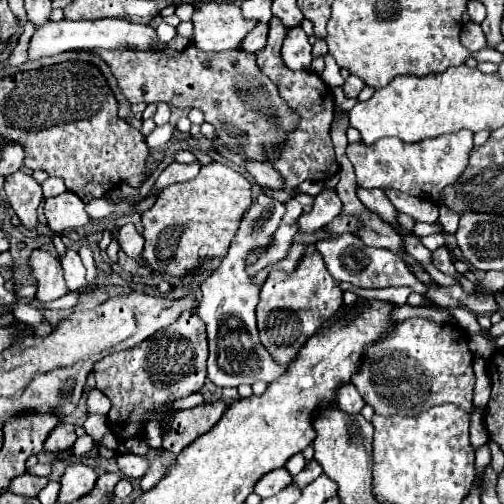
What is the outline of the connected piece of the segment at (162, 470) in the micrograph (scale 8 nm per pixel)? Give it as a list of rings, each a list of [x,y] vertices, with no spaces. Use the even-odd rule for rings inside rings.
[[[151,447],[143,457],[147,459],[149,469],[147,469],[147,473],[143,475],[143,479],[141,479],[141,489],[143,489],[143,491],[149,491],[149,489],[151,489],[159,479],[163,479],[165,473],[175,465],[175,455],[169,453],[167,449],[163,449],[163,447],[159,447],[159,449],[153,449],[153,447]]]

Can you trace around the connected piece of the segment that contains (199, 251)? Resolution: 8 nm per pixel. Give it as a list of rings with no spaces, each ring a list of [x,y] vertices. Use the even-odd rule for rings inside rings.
[[[219,161],[201,165],[199,175],[191,181],[165,187],[157,195],[157,203],[141,213],[145,237],[143,257],[149,269],[181,277],[205,257],[223,257],[249,205],[251,183],[247,177]]]

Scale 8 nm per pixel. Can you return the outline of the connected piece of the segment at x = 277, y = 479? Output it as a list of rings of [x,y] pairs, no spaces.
[[[281,467],[281,469],[275,469],[273,473],[265,475],[261,481],[257,481],[255,493],[257,493],[261,499],[267,499],[267,497],[273,497],[275,493],[279,493],[281,489],[285,489],[291,481],[293,481],[291,473],[289,473],[285,467]]]

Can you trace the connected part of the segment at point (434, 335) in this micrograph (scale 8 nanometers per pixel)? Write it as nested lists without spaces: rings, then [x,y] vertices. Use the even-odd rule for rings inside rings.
[[[421,317],[401,321],[393,333],[365,349],[361,373],[353,375],[351,383],[381,417],[413,417],[443,403],[471,411],[475,389],[475,373],[471,369],[473,353],[467,347],[467,337],[455,327],[453,323],[435,325]]]

